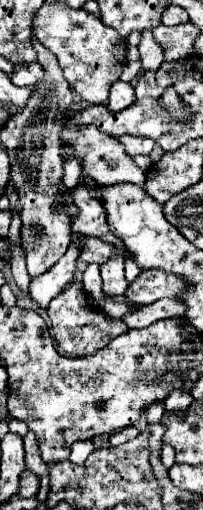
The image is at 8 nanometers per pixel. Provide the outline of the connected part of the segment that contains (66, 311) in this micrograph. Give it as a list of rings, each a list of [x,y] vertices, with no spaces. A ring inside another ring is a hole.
[[[69,284],[69,288],[63,290],[47,308],[55,332],[55,340],[69,356],[91,356],[97,350],[101,350],[105,344],[109,344],[113,338],[129,330],[125,322],[107,318],[99,310],[87,310],[85,304],[87,304],[87,296],[81,292],[81,288],[77,284]]]

